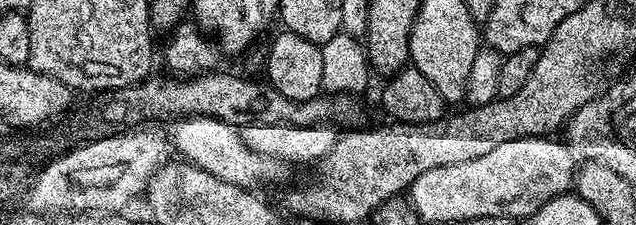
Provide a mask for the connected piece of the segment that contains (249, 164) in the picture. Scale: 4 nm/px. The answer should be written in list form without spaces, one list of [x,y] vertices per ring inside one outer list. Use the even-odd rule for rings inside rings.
[[[181,116],[172,123],[171,146],[177,150],[182,159],[192,162],[200,170],[211,172],[211,176],[219,176],[227,184],[242,186],[244,190],[261,188],[267,182],[273,182],[285,174],[286,167],[278,162],[276,158],[268,158],[251,148],[243,140],[238,127],[227,124],[223,120],[214,118],[194,118],[192,116]]]

